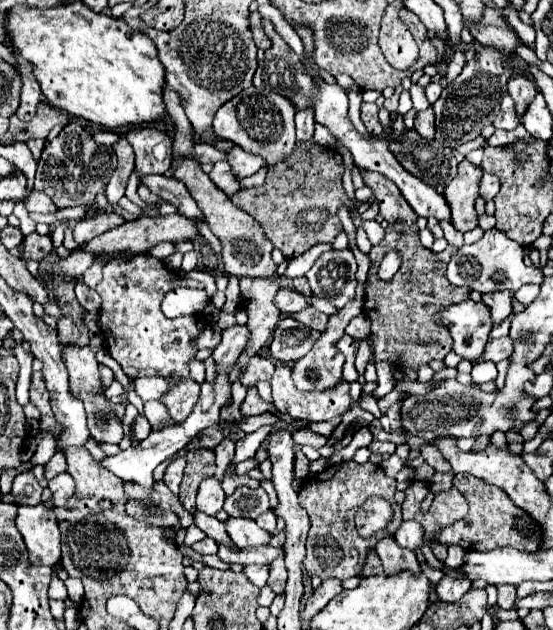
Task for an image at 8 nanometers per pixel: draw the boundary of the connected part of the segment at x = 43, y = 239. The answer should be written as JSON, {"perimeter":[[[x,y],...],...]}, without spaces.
{"perimeter":[[[30,234],[24,240],[24,260],[44,260],[52,252],[52,240],[50,236],[40,236],[40,234]]]}

